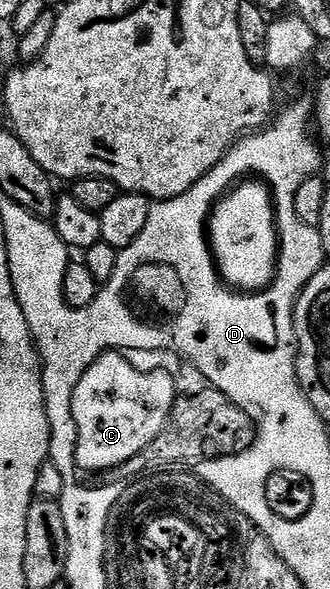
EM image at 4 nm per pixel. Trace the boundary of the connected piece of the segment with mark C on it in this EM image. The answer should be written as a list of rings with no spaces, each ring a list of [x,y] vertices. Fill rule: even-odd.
[[[118,351],[103,353],[84,371],[80,383],[76,383],[76,391],[72,395],[72,416],[76,419],[78,446],[74,452],[74,461],[79,470],[87,469],[90,473],[102,473],[105,469],[118,469],[149,450],[150,444],[164,431],[166,422],[170,420],[170,412],[174,409],[180,390],[166,373],[145,373],[137,369],[130,361],[125,361]]]

